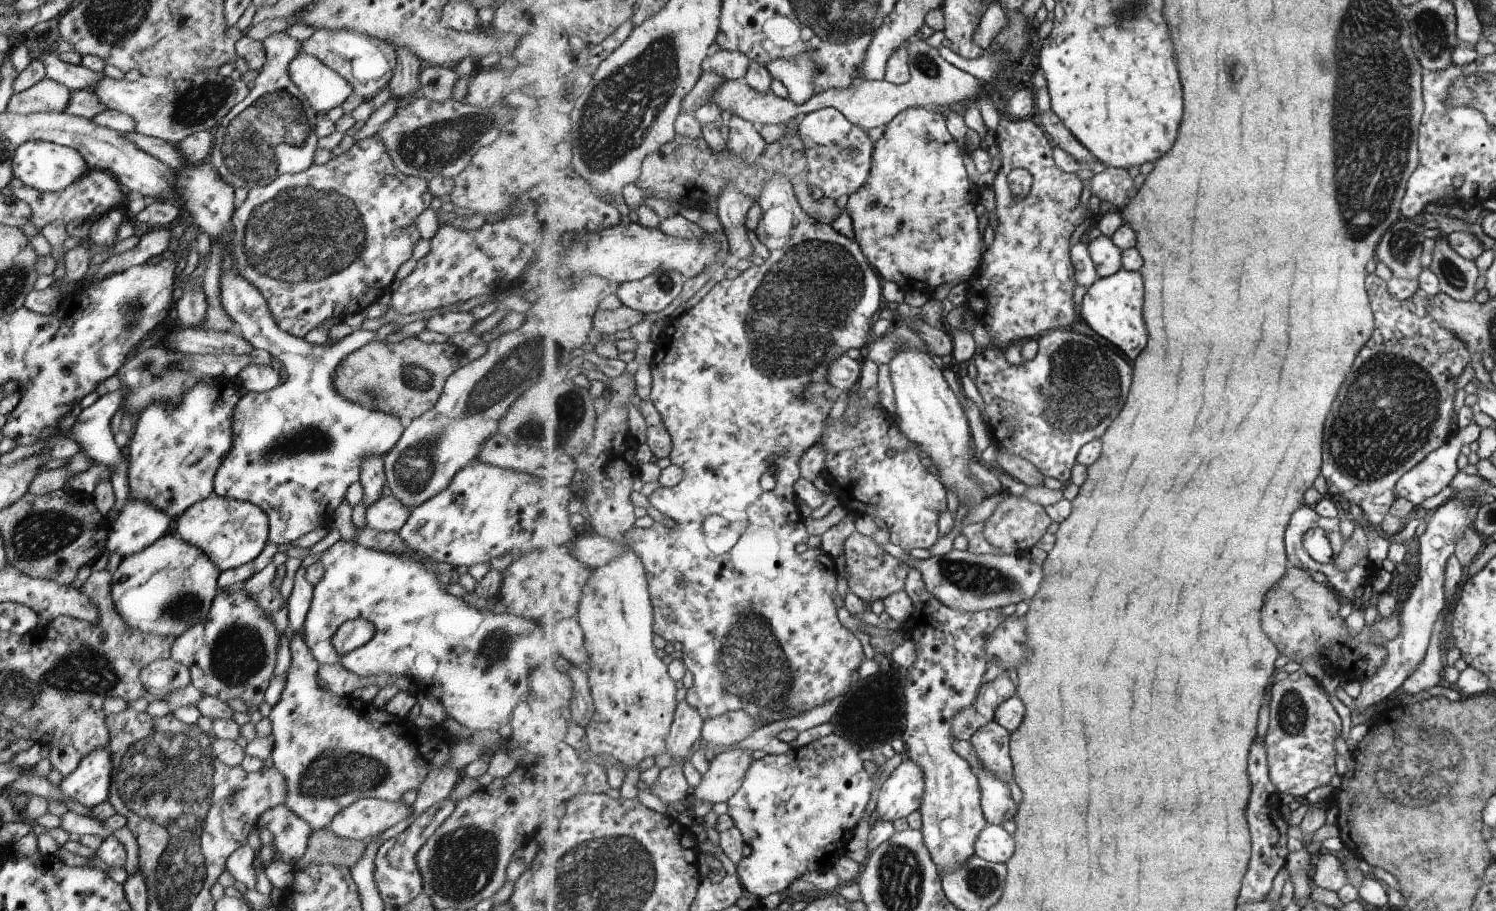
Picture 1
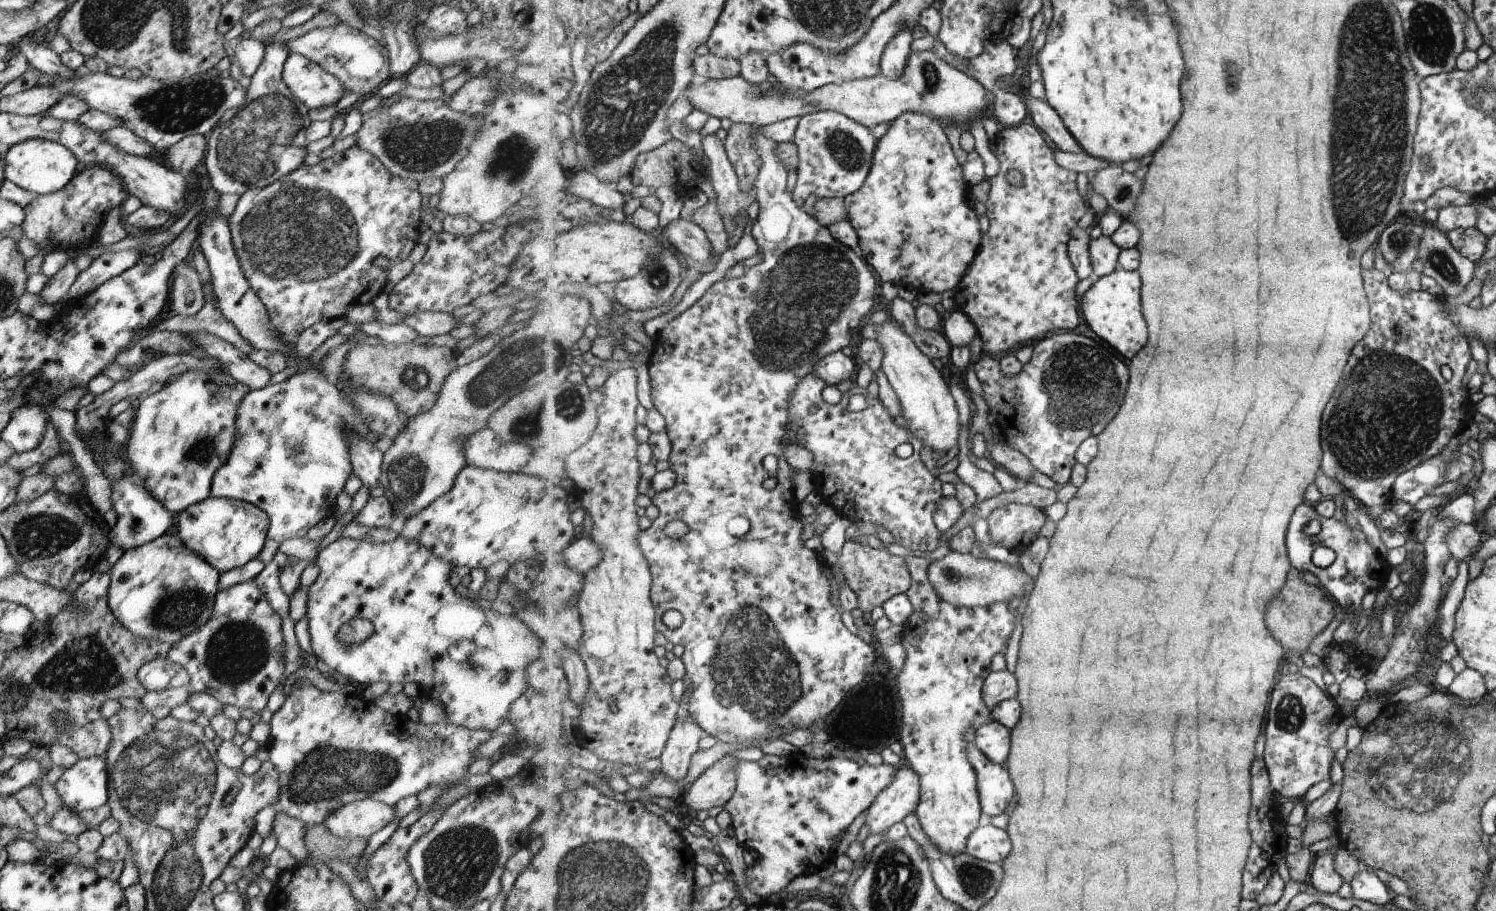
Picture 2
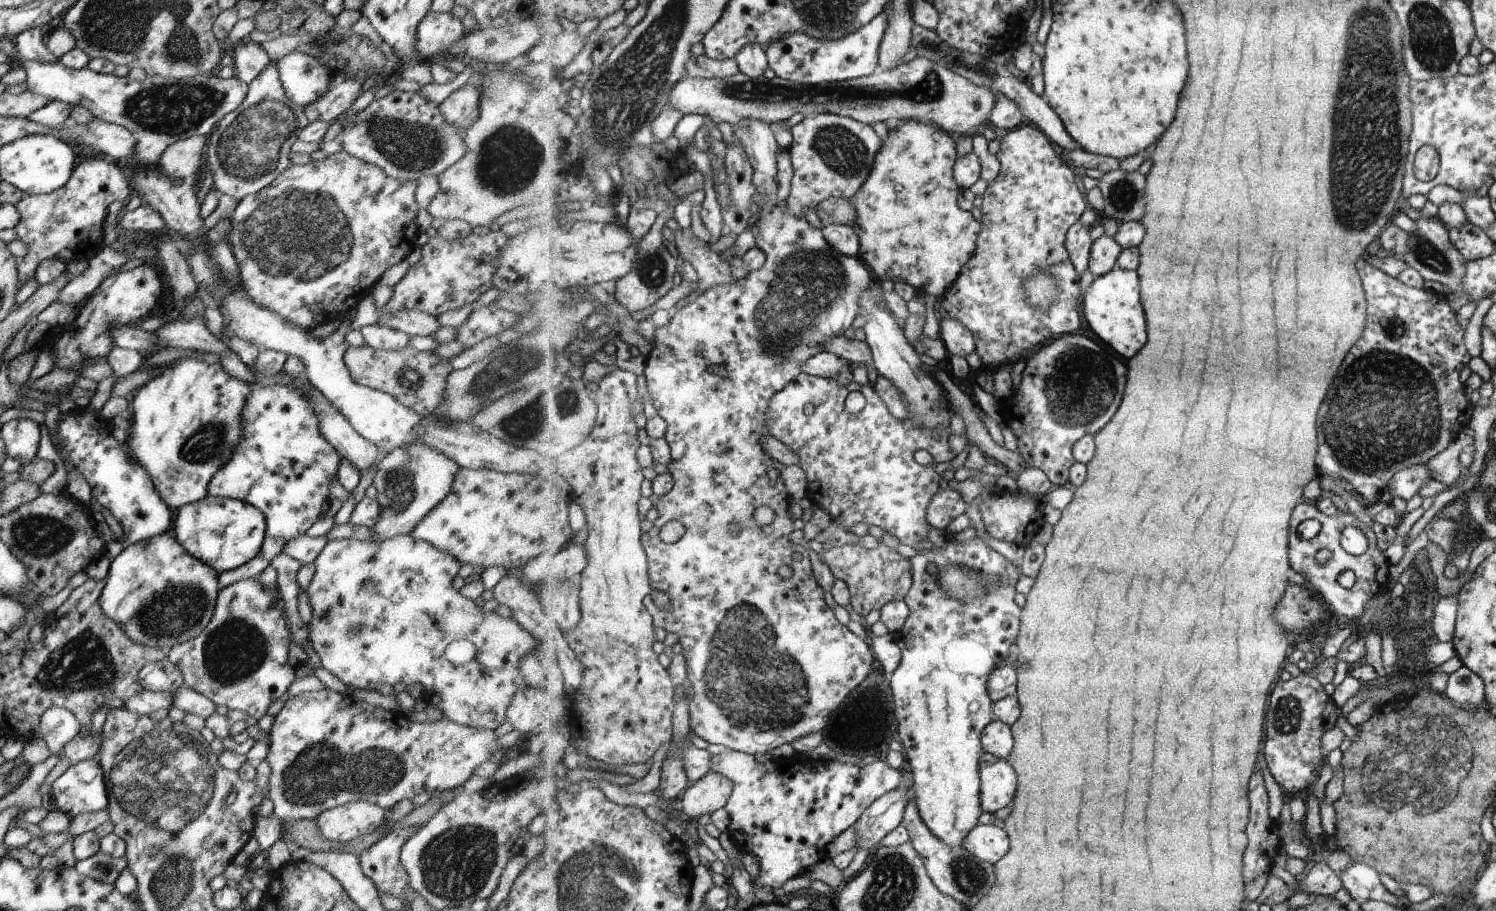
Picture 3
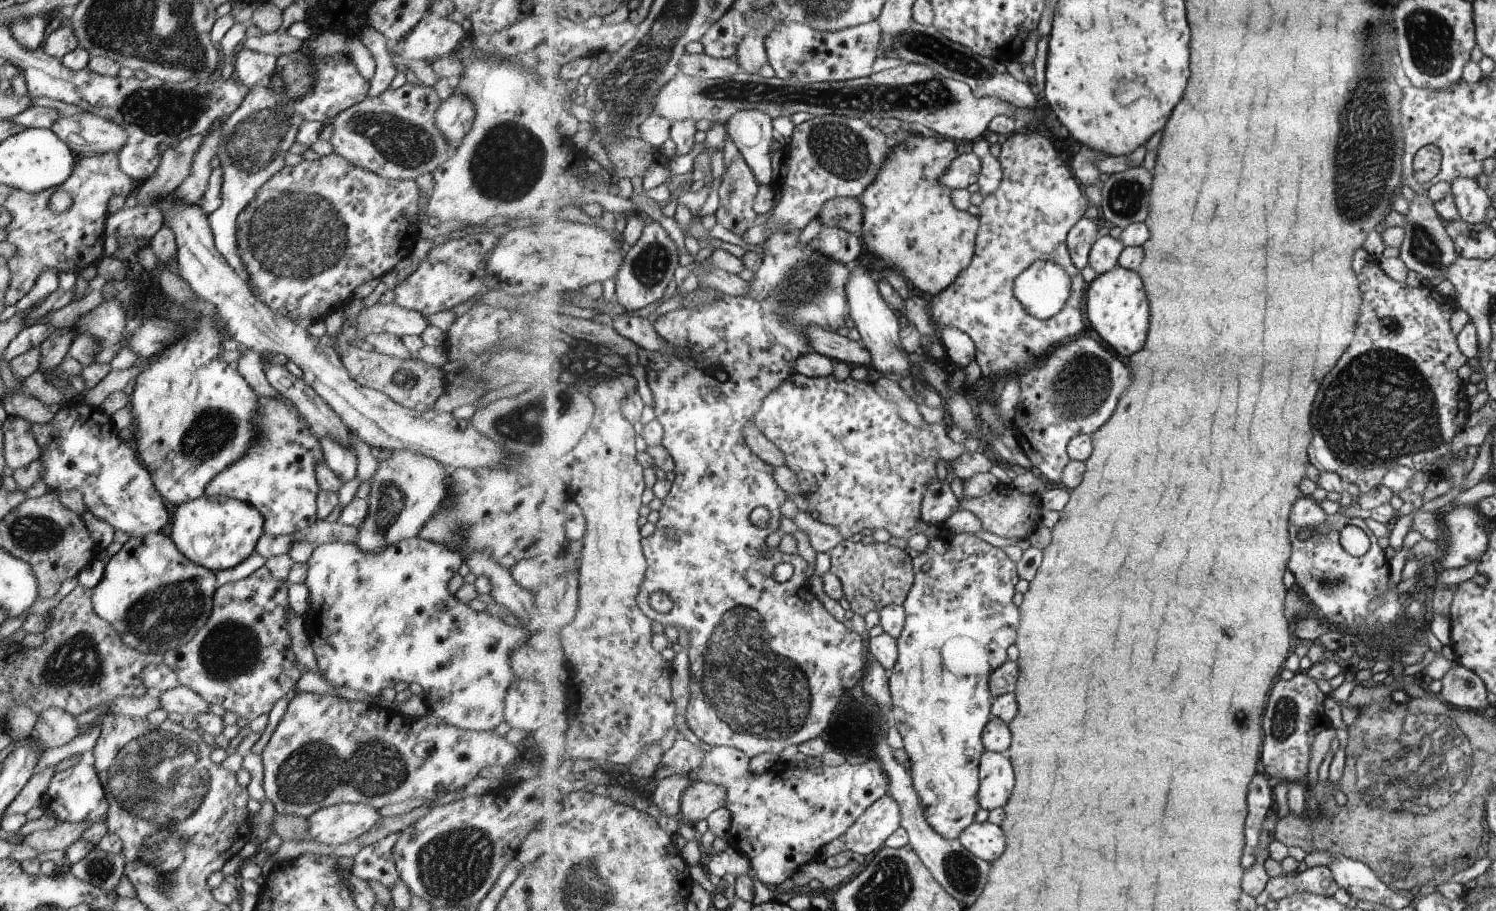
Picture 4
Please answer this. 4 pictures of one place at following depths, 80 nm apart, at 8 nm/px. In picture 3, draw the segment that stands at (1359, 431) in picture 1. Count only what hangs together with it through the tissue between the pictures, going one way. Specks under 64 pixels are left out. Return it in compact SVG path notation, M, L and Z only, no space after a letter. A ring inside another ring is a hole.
M1363 258L1357 262L1357 270L1360 270L1364 279L1364 289L1368 297L1368 323L1364 335L1349 352L1349 358L1345 358L1345 364L1341 366L1339 376L1335 378L1325 404L1319 414L1319 449L1316 463L1319 466L1319 474L1329 475L1347 481L1352 484L1354 495L1365 505L1371 506L1379 502L1381 492L1388 490L1389 479L1399 470L1417 465L1427 465L1428 460L1439 454L1439 444L1449 444L1449 428L1461 428L1465 424L1465 414L1471 412L1471 404L1467 402L1467 395L1463 394L1463 386L1459 382L1459 371L1469 362L1470 354L1464 347L1464 330L1456 321L1456 313L1447 305L1443 294L1427 292L1424 289L1414 289L1397 282L1397 279L1385 274L1383 270L1367 264Z

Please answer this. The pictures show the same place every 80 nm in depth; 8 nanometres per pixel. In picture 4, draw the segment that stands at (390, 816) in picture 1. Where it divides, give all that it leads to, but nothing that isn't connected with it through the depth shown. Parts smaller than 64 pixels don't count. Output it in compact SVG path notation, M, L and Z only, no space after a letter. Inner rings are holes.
M339 803L320 808L306 819L308 834L323 844L355 840L381 820L377 811L361 803Z

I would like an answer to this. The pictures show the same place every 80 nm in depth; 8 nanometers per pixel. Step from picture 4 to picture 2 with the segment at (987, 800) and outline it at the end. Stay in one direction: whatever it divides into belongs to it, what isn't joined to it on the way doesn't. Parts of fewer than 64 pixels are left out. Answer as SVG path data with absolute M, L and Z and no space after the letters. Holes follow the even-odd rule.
M975 742L969 743L966 749L978 776L984 818L995 818L1003 814L1015 798L1015 786L1011 774L1007 766L998 765L987 758Z

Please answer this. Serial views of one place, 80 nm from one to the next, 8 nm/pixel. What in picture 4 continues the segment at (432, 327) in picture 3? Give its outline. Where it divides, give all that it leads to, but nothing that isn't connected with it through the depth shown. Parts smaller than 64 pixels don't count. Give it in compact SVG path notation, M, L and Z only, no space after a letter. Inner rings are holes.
M391 302L387 305L375 303L367 309L361 309L352 320L352 325L356 328L357 337L363 338L367 333L419 336L428 324L419 311L404 309Z

